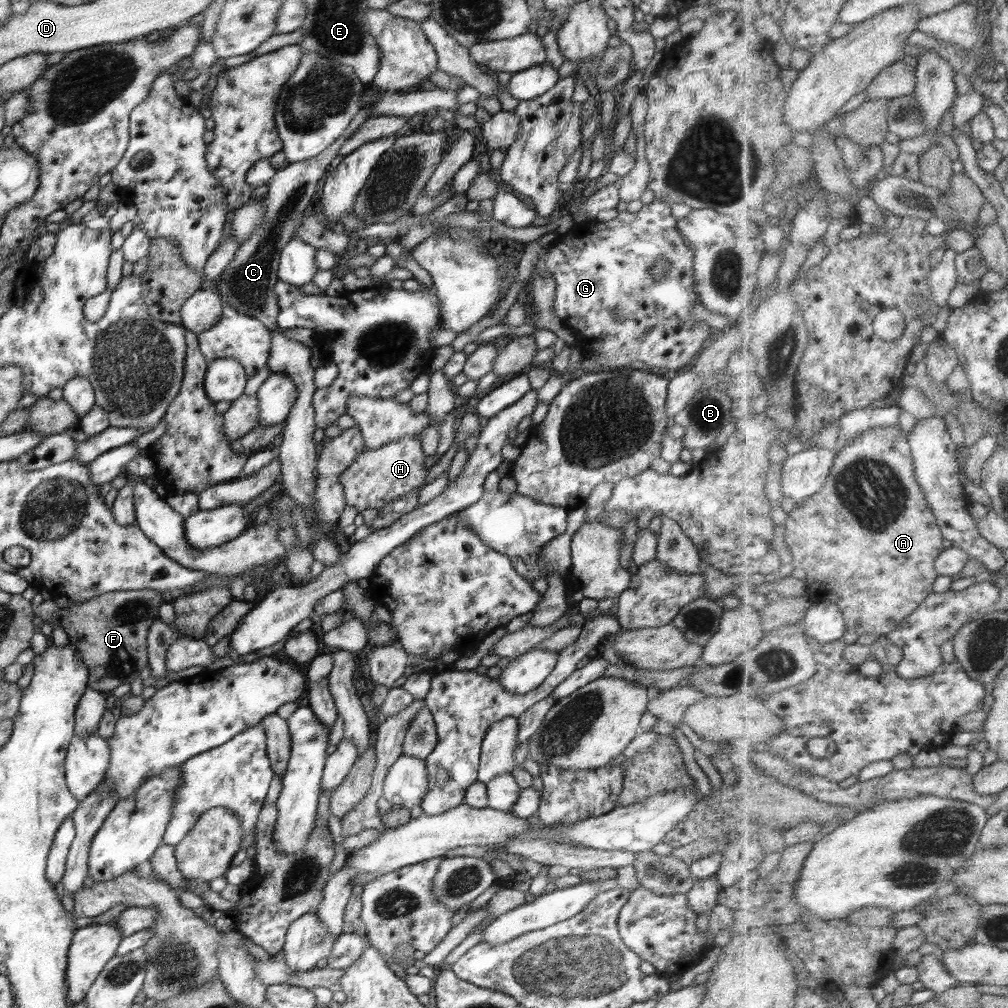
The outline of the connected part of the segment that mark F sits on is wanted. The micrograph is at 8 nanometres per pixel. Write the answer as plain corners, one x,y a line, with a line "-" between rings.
154,589
107,592
82,602
70,601
66,609
60,609
52,598
46,597
45,601
35,608
35,614
37,620
43,619
50,624
58,622
64,628
69,642
78,650
84,664
89,668
87,686
104,693
114,691
120,684
132,683
147,666
147,634
153,620
159,619
158,609
164,602
162,593

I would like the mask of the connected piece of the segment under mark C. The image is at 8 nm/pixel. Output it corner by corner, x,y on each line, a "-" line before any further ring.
360,109
360,112
352,118
344,136
337,138
325,151
314,158
290,163
282,170
276,171
270,179
270,188
262,201
265,204
265,213
261,218
261,223
244,242
240,242
232,263
224,270
222,277
211,285
218,292
218,296
224,300
225,305
236,308
244,316
261,321
270,331
276,330
280,308
274,286
279,282
277,270
281,250
293,239
294,229
303,217
304,210
308,208
320,180
331,169
329,164
337,162
337,154
342,145
362,126
363,122
372,116
373,114
368,109

